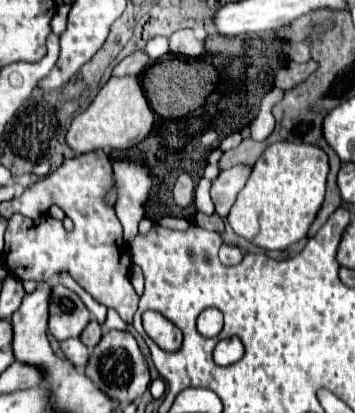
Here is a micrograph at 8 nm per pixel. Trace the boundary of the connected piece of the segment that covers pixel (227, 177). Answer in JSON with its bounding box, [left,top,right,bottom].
[211,166,251,218]

